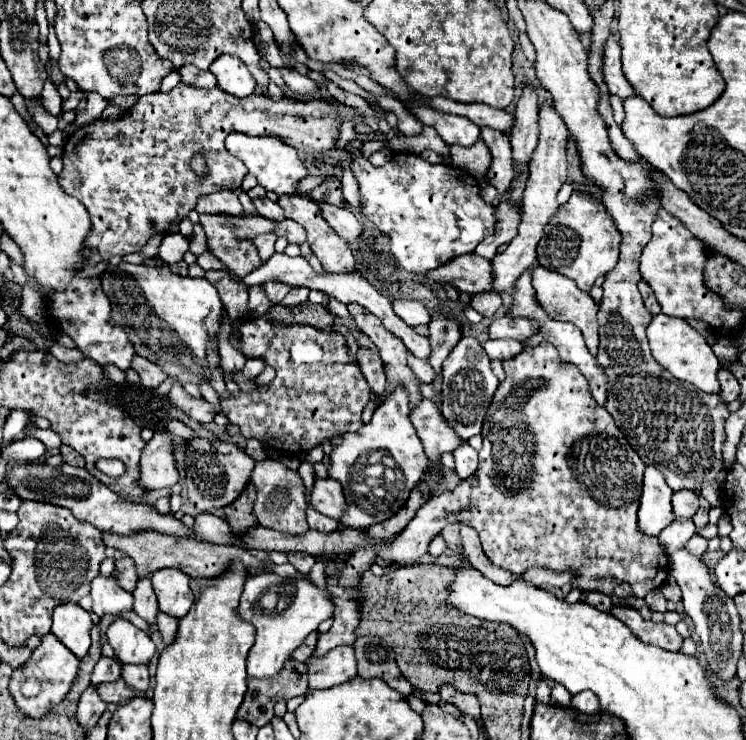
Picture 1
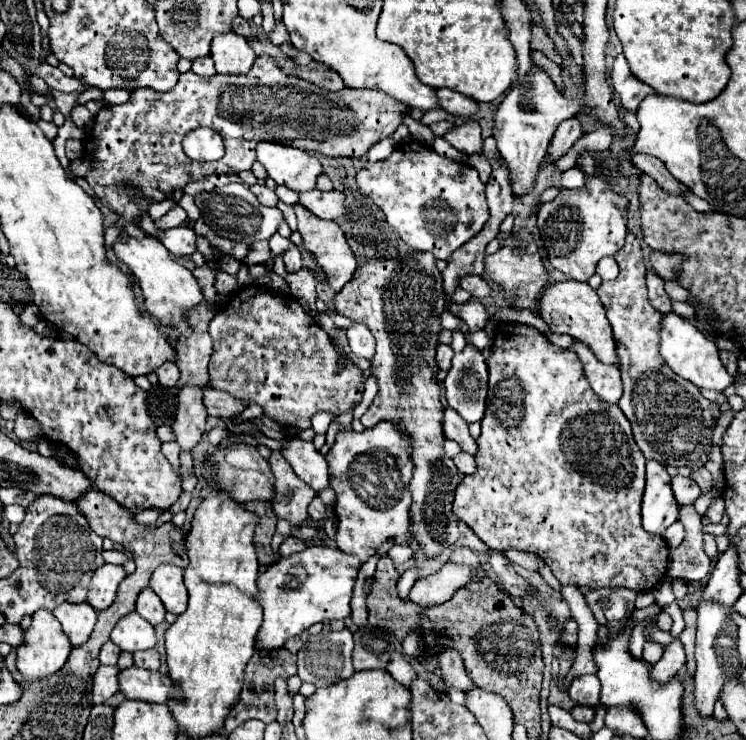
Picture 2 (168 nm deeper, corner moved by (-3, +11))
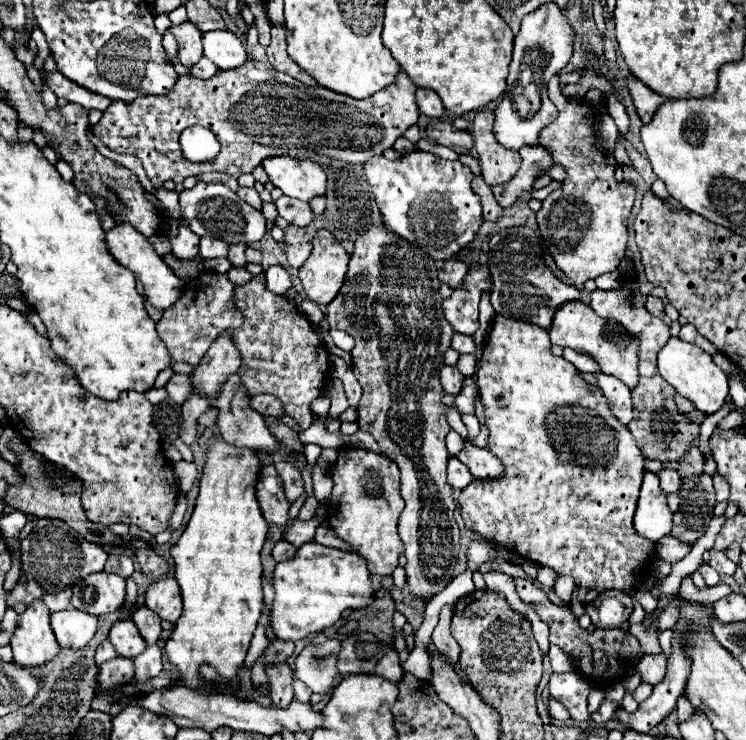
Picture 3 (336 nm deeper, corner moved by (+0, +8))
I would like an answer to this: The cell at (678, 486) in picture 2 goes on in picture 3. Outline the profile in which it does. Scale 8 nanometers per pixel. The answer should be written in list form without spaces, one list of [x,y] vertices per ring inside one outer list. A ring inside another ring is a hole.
[[[663,468],[659,474],[659,482],[661,482],[661,490],[663,492],[679,492],[681,486],[681,476],[673,470],[673,468]]]

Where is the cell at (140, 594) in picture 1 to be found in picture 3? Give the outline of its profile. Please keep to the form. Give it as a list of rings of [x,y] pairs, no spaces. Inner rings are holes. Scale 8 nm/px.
[[[139,608],[133,616],[131,616],[131,620],[135,622],[135,626],[139,628],[139,632],[141,632],[141,636],[143,636],[143,640],[147,642],[147,644],[155,644],[159,638],[161,638],[161,620],[159,620],[159,616],[153,612],[153,610],[149,610],[149,608]]]

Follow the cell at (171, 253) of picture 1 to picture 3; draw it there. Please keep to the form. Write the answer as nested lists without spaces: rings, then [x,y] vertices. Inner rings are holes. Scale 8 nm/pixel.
[[[181,222],[179,224],[179,234],[171,240],[171,248],[173,248],[175,256],[181,258],[181,260],[195,258],[199,254],[197,252],[197,244],[199,244],[199,236],[195,232],[191,232],[189,224]]]

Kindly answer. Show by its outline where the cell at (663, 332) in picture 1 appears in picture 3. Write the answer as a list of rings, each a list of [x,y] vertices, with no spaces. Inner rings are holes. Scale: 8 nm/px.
[[[669,338],[669,342],[659,352],[657,364],[659,364],[659,374],[677,390],[677,394],[689,398],[699,412],[709,416],[723,408],[725,398],[729,394],[727,374],[721,368],[717,368],[717,364],[711,360],[711,356],[707,352],[703,352],[699,346],[683,342],[679,338]]]

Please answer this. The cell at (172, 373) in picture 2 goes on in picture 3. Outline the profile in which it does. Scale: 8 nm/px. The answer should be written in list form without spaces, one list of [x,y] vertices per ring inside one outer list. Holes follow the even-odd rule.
[[[175,374],[167,384],[167,392],[169,392],[171,400],[181,406],[187,400],[187,396],[191,396],[191,392],[193,392],[191,378],[187,374]]]

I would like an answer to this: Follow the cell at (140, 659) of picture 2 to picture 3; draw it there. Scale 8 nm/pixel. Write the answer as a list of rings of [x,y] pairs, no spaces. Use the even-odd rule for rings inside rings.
[[[157,644],[147,646],[137,658],[135,658],[135,678],[137,680],[147,680],[157,676],[163,670],[161,662],[161,650]]]

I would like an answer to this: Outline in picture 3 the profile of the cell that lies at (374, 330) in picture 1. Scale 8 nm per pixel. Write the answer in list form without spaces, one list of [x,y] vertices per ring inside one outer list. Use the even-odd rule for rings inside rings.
[[[379,224],[371,226],[355,240],[355,252],[351,254],[345,282],[335,300],[327,306],[329,328],[343,330],[355,338],[351,368],[363,388],[363,396],[357,406],[359,430],[373,434],[383,454],[393,458],[401,470],[401,498],[405,500],[405,510],[399,518],[399,536],[405,546],[403,554],[407,556],[407,588],[411,598],[419,602],[427,602],[445,590],[453,578],[453,566],[459,554],[459,528],[451,496],[453,490],[447,484],[445,472],[449,460],[445,436],[451,426],[447,422],[447,408],[443,404],[445,392],[439,380],[443,354],[451,346],[453,328],[449,328],[443,316],[439,284],[435,260],[395,232],[389,232],[385,224]]]

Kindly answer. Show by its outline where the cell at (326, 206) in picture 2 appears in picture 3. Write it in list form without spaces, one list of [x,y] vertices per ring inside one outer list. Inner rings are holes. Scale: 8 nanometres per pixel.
[[[281,196],[277,202],[277,212],[281,218],[285,218],[289,224],[295,224],[295,226],[307,226],[311,220],[313,220],[313,212],[311,212],[311,206],[307,202],[301,202],[301,200],[293,200],[289,196]]]

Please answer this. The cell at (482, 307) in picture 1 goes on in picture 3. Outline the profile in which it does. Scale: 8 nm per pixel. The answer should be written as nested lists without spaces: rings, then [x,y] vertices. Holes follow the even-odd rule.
[[[447,260],[445,266],[439,270],[439,280],[449,284],[451,288],[457,288],[463,284],[465,272],[467,272],[467,264],[463,264],[459,260]]]

